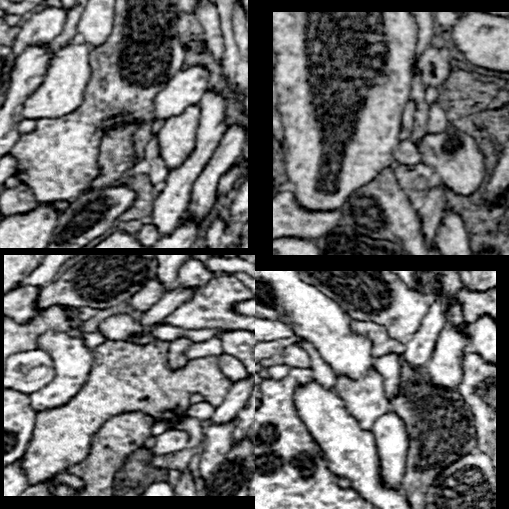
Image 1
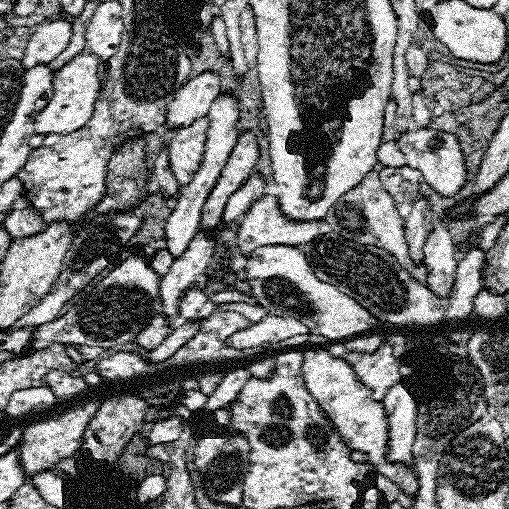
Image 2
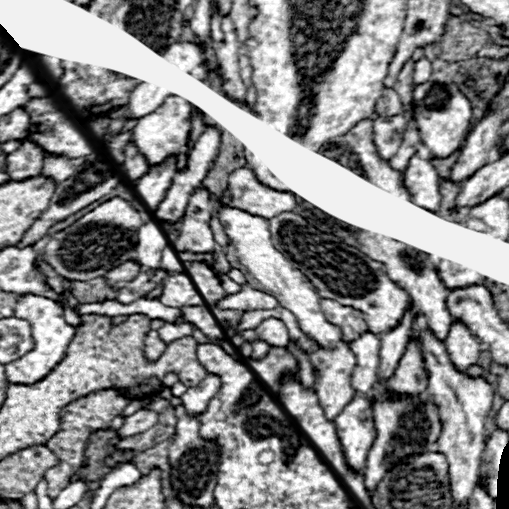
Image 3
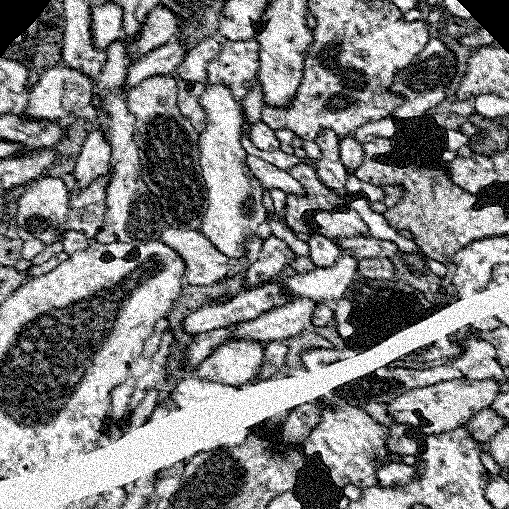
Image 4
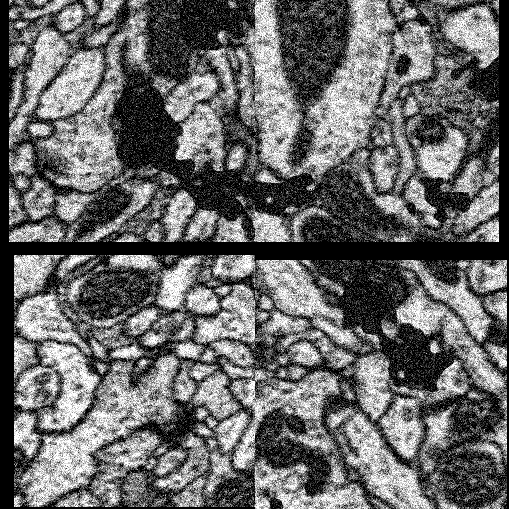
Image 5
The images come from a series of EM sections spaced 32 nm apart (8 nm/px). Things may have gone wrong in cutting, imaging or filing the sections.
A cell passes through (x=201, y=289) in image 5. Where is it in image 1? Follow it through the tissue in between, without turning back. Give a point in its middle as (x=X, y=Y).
(x=194, y=274)

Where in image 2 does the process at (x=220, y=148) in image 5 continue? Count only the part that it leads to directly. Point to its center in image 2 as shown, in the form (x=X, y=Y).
(x=186, y=154)

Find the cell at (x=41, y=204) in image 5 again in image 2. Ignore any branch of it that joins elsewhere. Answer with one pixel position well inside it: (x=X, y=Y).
(x=19, y=224)

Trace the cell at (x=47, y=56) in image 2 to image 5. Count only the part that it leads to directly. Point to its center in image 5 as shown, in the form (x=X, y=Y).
(x=72, y=17)

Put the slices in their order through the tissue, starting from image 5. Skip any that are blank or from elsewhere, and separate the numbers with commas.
5, 3, 4, 1, 2

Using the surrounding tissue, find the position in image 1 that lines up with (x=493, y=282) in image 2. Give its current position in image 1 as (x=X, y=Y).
(x=475, y=276)

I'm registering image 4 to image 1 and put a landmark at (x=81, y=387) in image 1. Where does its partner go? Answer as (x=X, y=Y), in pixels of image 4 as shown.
(x=479, y=241)

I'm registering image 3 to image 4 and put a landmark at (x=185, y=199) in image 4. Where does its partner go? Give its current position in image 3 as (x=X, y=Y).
(x=296, y=239)

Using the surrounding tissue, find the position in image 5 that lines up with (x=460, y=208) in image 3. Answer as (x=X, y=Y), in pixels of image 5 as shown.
(x=463, y=225)

